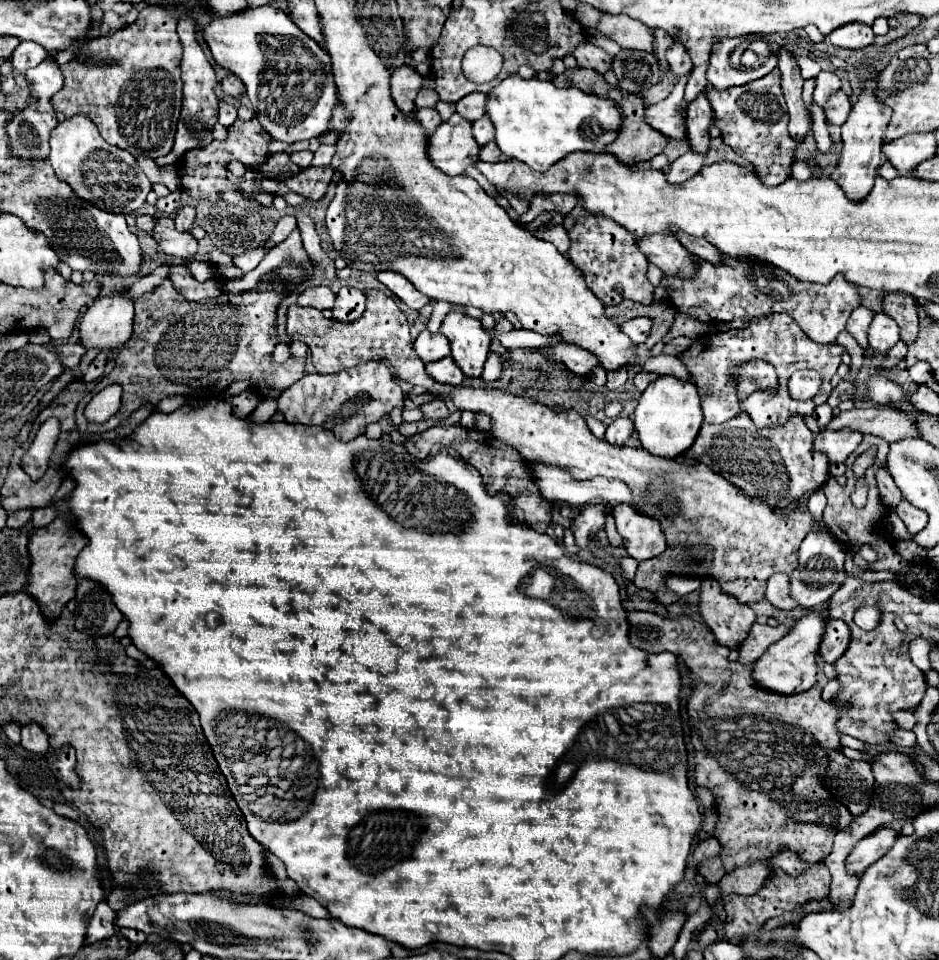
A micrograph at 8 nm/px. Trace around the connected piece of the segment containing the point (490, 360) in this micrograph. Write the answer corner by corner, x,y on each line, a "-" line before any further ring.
490,351
484,364
481,378
491,384
500,377
502,369
502,359
493,351

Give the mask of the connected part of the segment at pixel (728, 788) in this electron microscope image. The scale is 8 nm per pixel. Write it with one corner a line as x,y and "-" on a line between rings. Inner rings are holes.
689,616
683,618
681,658
683,658
685,666
689,668
689,678
691,678
691,694
689,694
689,698
687,698
687,714
689,714
689,728
691,728
691,734
689,734
689,736
691,736
691,746
693,746
693,752
695,752
695,784
709,788
711,794
713,794
713,798
715,798
715,810
717,810
719,820
717,820
717,824
715,824
713,838
717,838
719,844
721,844
721,848
723,848
719,856
721,856
721,860
723,860
723,864
725,864
725,870
731,872
733,868
737,868
737,866
741,866
741,864
753,864
753,862
767,862
767,864
769,864
769,862
773,862
773,856
775,856
783,846
789,846
789,848
793,848
793,850
801,856
801,860
803,860
805,864
809,864
809,870
807,870
805,874
797,876
797,878
787,876
783,870
773,870
771,876
765,880
763,888
761,888
757,894
753,894
753,896
729,894
729,896
723,898
723,906
725,906
725,912
727,912
725,936
727,936
727,940
729,940
731,944
739,944
745,934
757,932
769,918
781,916
783,912
789,912
789,910
795,910
797,906
805,904
807,900
813,900
813,898
821,900
821,898
827,898
827,896
829,896
831,874
829,874
827,866
823,864
823,860
825,860
825,856
831,852
835,834
837,834
839,830
847,828
847,826
851,824
853,816
849,814
847,808
843,808
841,802
827,802
827,790
825,790
825,786
823,786
821,780
819,780
819,774
827,768
827,748
839,750
839,730
835,728
839,704
835,704
835,702
825,702
825,700
821,698
821,688
819,688
819,686
813,686
811,690
807,690
807,692
803,692
803,694
793,694
793,696
781,696
781,694
765,692
765,690
753,686
753,680
751,680
751,668
753,668
753,664
743,666
743,664
739,664
739,662
729,662
729,660
727,660
727,654
729,654
729,650
727,650
725,646
721,646
721,644
715,642
715,636
713,636
711,630
707,630
707,628
701,626
699,622
691,620
-
705,674
713,674
713,676
711,676
711,678
715,680
713,684
723,684
717,692
711,692
707,698
705,698

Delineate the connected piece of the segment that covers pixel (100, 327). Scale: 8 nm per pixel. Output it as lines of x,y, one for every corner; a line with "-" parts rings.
125,292
97,298
81,318
79,332
85,348
117,350
133,334
133,300

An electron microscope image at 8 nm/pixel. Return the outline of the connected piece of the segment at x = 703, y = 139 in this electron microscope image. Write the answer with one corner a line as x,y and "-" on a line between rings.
701,92
687,110
687,142
693,152
709,152
709,126
713,122
713,110
705,92

